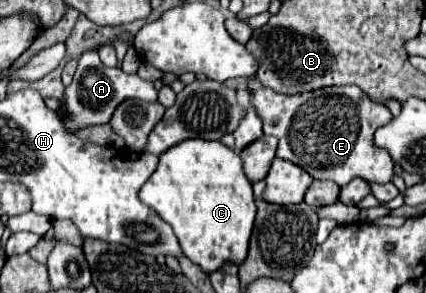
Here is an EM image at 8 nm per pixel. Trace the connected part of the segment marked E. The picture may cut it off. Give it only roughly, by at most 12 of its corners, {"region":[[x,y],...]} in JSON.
{"region":[[357,86],[253,102],[277,156],[337,186],[389,182],[393,114]]}

